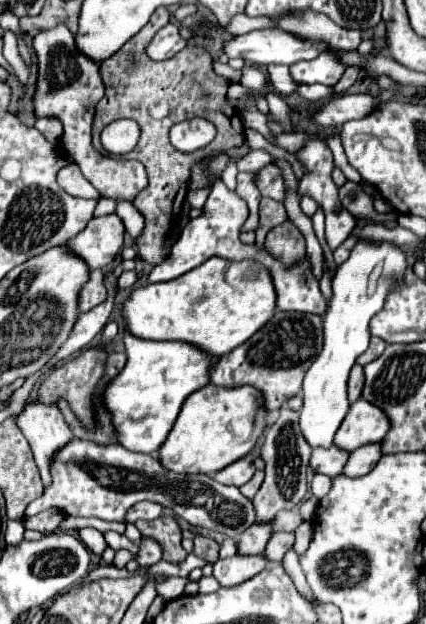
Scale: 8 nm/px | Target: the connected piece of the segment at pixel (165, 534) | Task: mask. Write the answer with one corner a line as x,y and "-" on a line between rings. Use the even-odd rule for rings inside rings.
160,517
154,521
136,521
136,527
140,529
142,535
154,537
164,553
164,561
170,563
180,563
186,559
186,551
182,549
182,533
174,517

